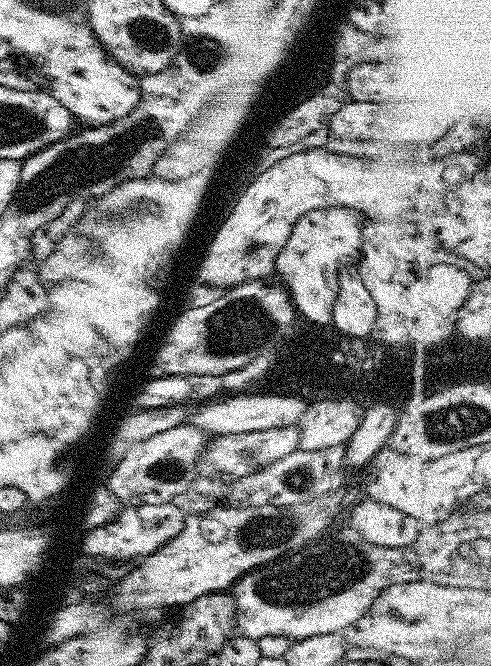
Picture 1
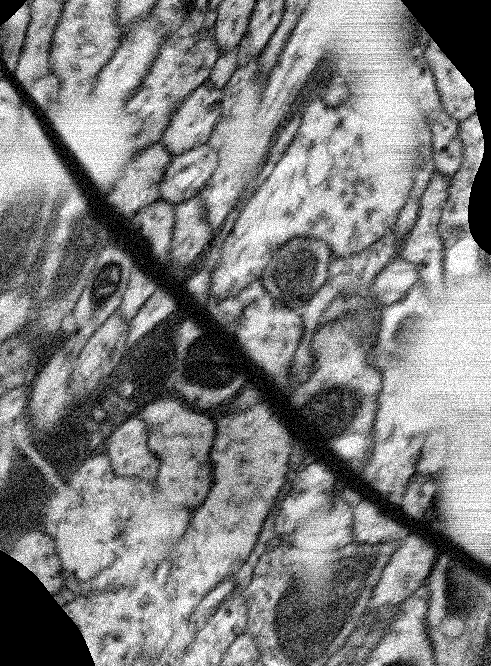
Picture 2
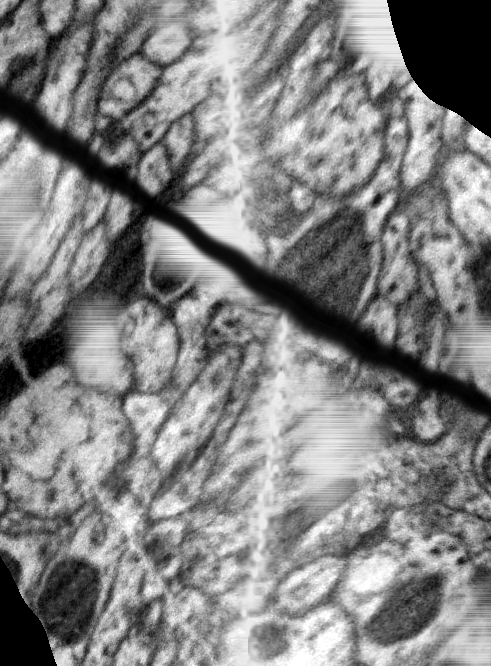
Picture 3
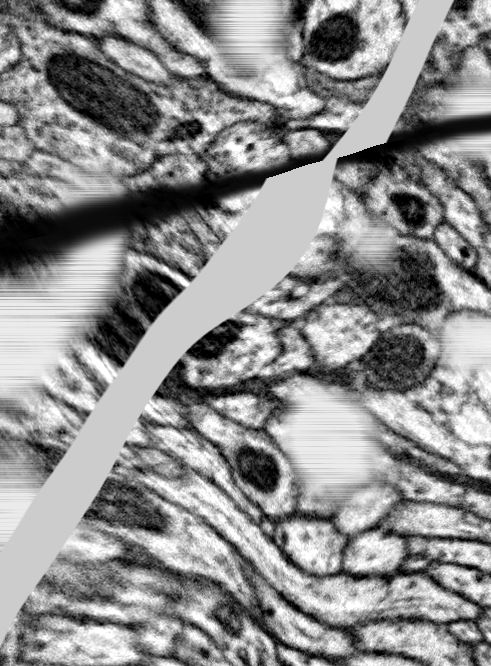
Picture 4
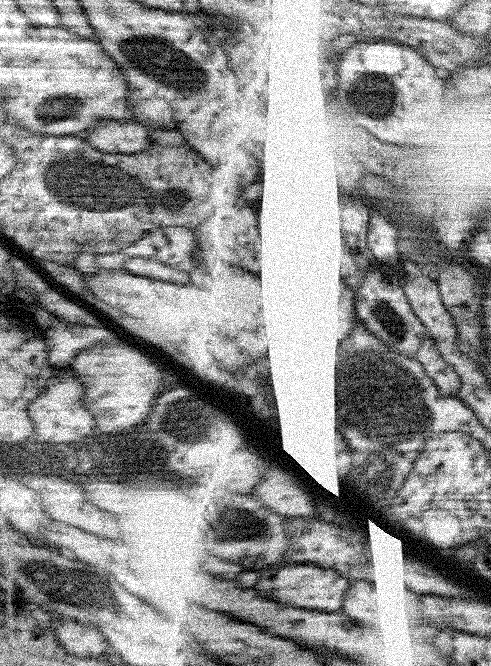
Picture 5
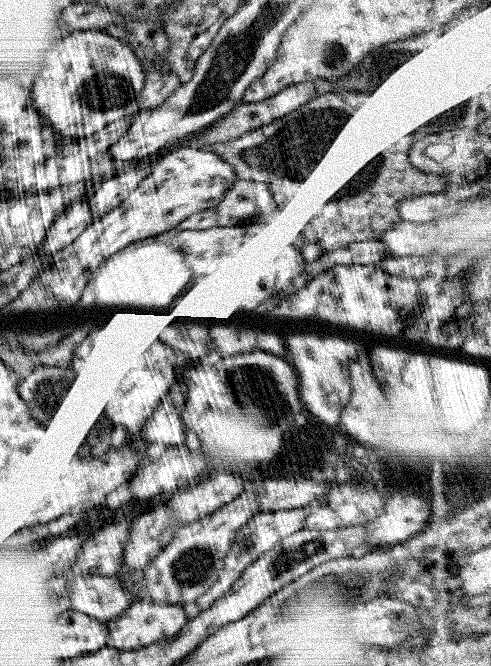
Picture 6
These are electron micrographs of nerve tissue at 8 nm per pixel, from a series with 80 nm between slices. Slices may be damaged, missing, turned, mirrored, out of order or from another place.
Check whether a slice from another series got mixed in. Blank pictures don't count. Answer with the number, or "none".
none

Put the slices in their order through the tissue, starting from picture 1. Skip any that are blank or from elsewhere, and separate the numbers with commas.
1, 2, 6, 4, 5, 3

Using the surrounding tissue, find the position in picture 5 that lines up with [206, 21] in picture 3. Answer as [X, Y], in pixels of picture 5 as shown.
[424, 603]

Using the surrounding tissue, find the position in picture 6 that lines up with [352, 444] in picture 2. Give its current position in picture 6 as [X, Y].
[104, 286]

